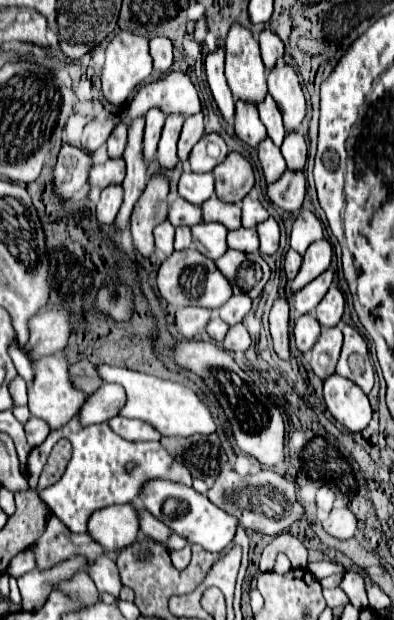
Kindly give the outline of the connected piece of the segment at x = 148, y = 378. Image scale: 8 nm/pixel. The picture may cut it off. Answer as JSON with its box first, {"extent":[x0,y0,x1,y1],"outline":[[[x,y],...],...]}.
{"extent":[95,364,215,436],"outline":[[[97,364],[95,370],[103,382],[115,382],[125,388],[127,400],[125,400],[125,406],[121,408],[119,416],[143,420],[143,422],[151,424],[153,428],[157,428],[157,432],[161,432],[161,436],[191,436],[191,434],[215,432],[215,422],[211,418],[209,408],[187,386],[181,386],[171,380],[161,380],[151,374],[133,372],[129,368],[109,366],[109,364]]]}

